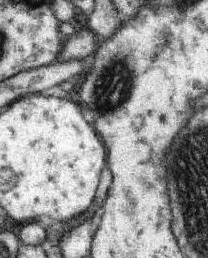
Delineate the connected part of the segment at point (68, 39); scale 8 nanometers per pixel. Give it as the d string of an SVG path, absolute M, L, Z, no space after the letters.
M61 21L57 24L57 31L64 36L56 56L57 63L81 61L83 58L88 58L96 47L97 38L89 28L75 31L72 22Z

